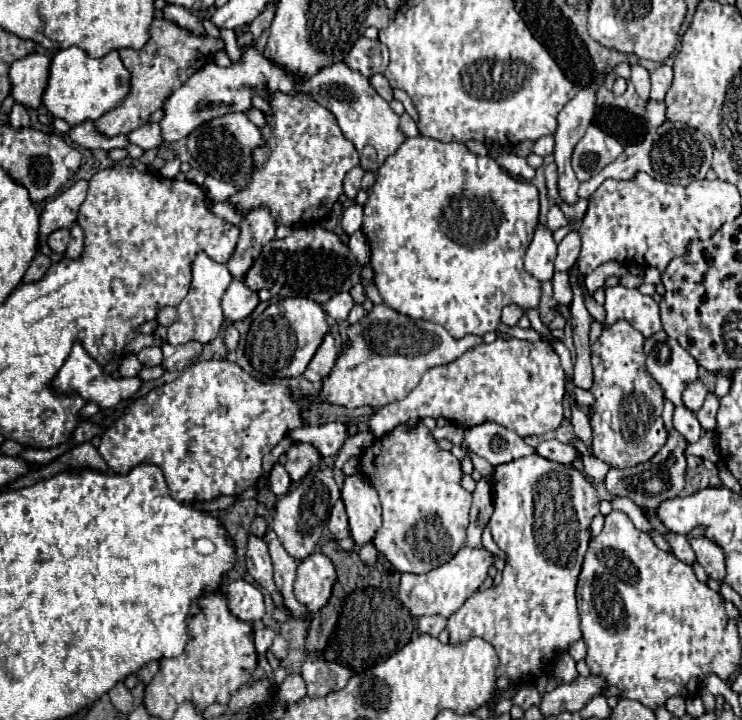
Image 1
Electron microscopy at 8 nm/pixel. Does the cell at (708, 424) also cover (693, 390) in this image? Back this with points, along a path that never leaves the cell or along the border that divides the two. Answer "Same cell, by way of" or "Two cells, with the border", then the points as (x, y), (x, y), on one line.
Two cells, with the border (695, 413), (698, 412), (700, 408), (702, 408), (704, 402), (706, 401), (706, 396), (709, 393)

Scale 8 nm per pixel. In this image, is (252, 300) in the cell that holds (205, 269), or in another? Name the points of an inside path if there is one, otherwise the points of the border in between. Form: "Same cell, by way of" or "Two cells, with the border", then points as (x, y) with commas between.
Two cells, with the border (225, 321), (223, 310), (221, 307), (221, 301), (224, 297), (224, 294), (226, 293), (226, 290), (228, 289), (228, 286), (232, 283), (233, 279)

